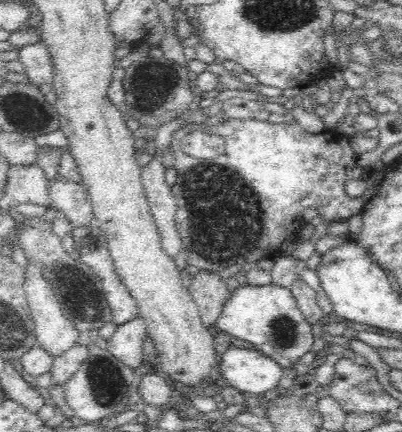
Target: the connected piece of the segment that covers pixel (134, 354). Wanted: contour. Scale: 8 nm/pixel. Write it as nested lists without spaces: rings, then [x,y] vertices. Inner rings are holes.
[[[132,317],[126,323],[117,324],[115,332],[107,341],[110,353],[137,372],[144,370],[142,343],[146,339],[147,327],[143,317]]]

